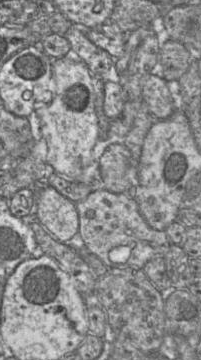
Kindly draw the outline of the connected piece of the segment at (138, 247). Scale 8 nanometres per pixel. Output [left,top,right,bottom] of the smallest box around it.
[75,187,174,270]

